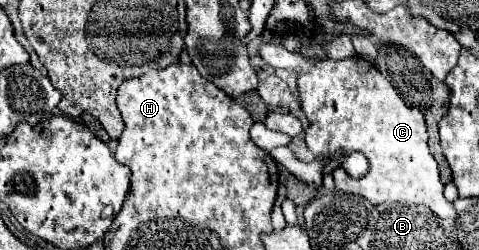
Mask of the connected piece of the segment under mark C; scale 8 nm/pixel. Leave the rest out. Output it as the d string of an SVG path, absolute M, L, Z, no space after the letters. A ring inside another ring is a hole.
M268 43L260 45L260 57L274 68L300 71L300 101L308 119L304 133L306 145L314 155L328 157L360 151L368 157L370 171L362 179L352 179L344 169L334 169L332 175L338 191L360 195L372 201L372 205L398 199L406 205L430 205L438 217L456 221L456 213L452 213L454 205L442 195L444 185L440 181L438 165L428 151L428 133L422 111L408 105L374 63L362 57L350 57L340 63L334 63L332 59L306 59Z

